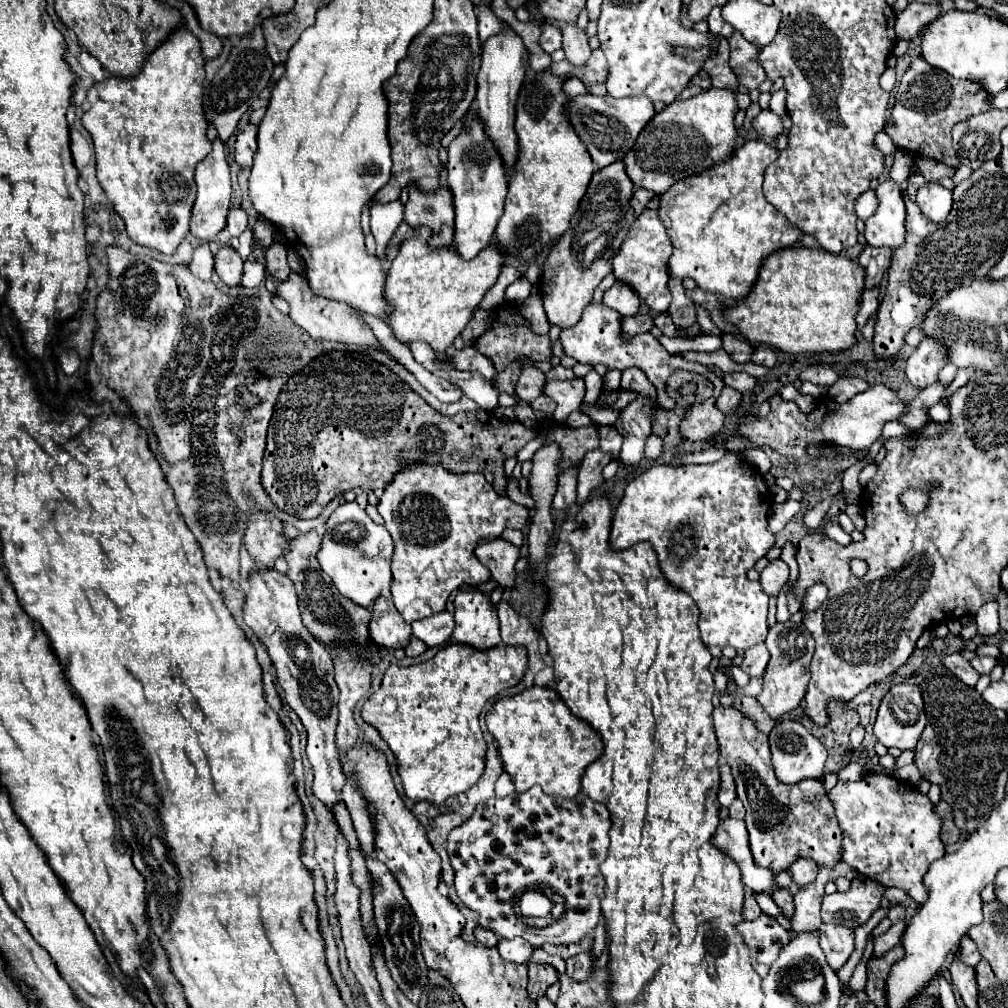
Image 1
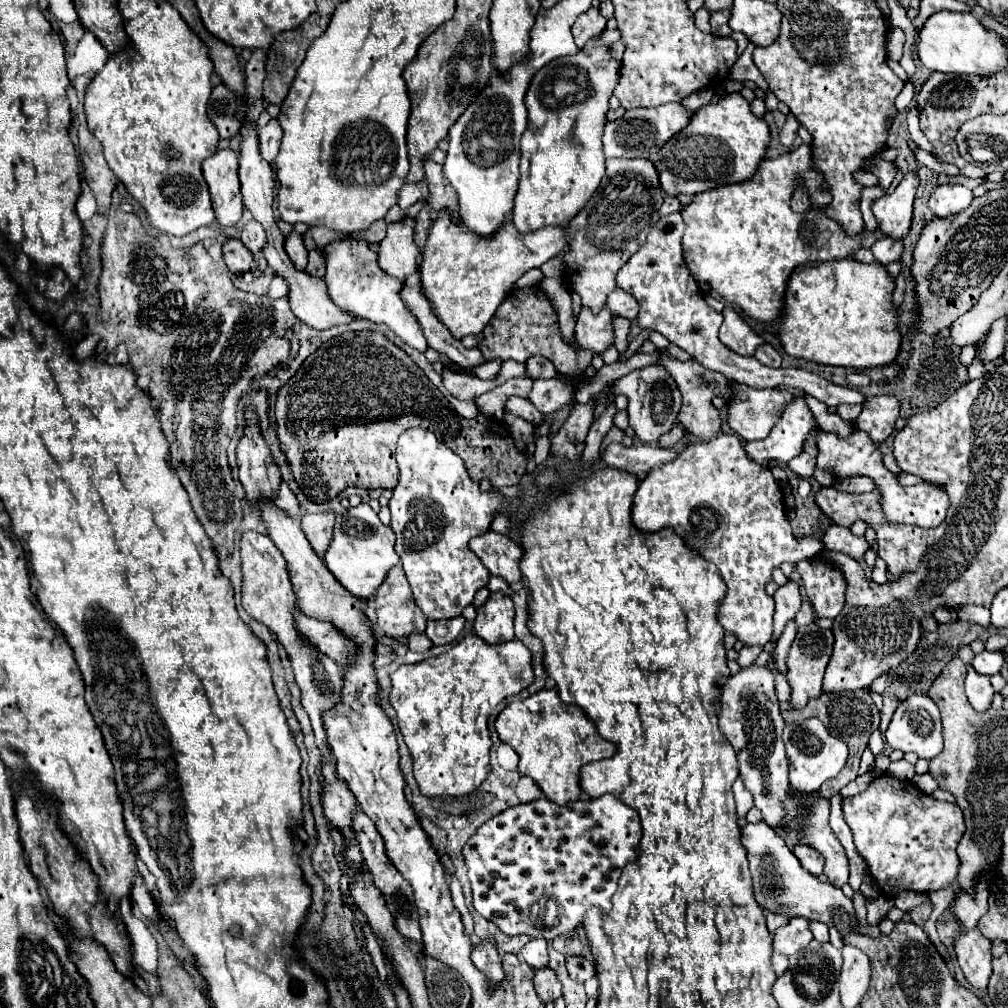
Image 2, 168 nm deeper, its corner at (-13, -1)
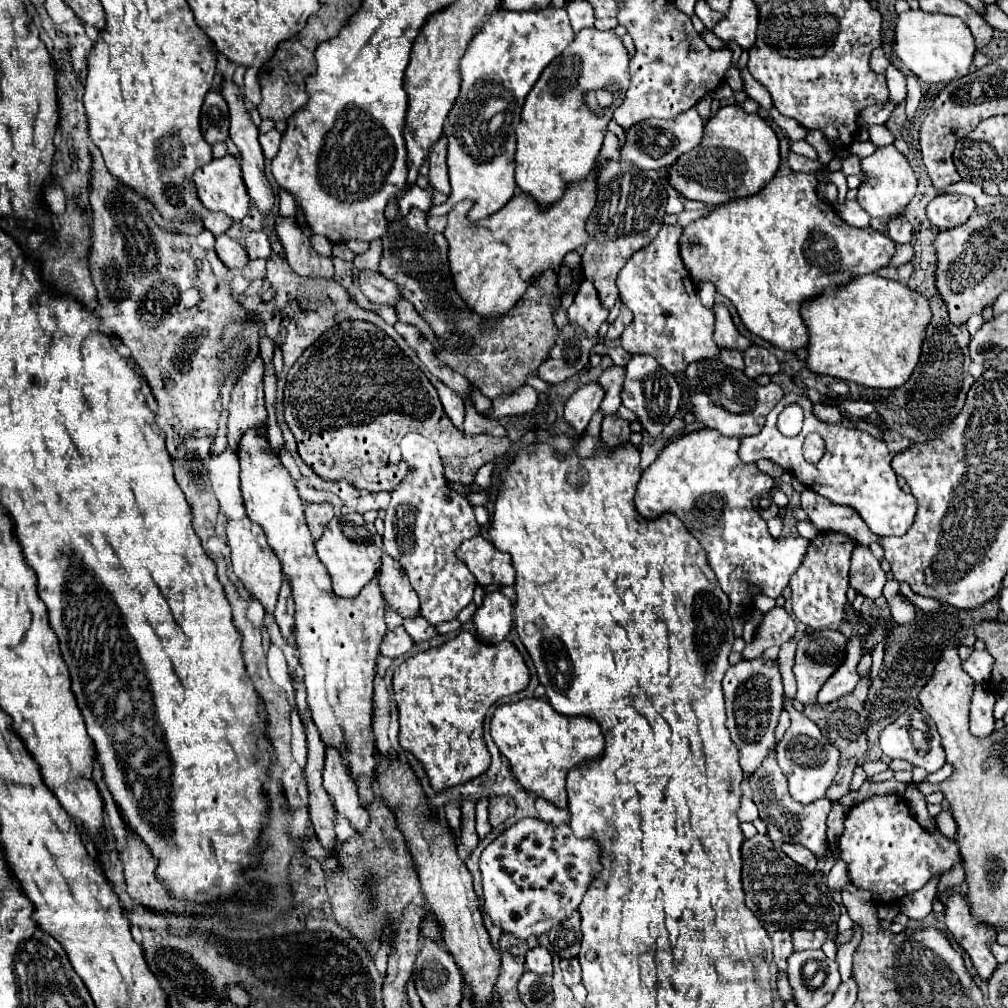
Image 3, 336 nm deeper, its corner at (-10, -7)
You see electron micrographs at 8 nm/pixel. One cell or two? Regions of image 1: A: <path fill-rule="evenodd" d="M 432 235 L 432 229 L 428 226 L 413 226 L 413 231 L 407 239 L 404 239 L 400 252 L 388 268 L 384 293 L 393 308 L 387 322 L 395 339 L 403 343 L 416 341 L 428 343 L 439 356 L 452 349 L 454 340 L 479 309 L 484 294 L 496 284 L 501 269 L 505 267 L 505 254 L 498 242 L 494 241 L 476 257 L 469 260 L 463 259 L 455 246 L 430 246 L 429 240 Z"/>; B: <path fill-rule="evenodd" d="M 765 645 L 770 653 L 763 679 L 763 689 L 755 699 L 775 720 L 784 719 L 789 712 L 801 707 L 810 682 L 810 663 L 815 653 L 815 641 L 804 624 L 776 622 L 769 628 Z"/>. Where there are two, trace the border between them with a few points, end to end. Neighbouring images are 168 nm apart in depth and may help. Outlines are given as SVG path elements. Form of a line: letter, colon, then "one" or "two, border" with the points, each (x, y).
A: one
B: one

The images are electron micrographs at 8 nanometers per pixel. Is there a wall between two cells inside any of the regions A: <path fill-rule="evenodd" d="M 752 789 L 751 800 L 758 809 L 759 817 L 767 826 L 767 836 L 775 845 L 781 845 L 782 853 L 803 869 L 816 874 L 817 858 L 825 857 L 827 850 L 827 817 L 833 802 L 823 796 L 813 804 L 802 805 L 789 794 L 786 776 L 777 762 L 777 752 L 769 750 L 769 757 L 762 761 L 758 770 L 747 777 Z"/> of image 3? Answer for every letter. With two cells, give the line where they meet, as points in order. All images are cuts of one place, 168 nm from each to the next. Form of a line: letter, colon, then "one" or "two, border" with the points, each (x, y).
A: two, border (780, 844), (790, 842), (804, 845), (817, 857)

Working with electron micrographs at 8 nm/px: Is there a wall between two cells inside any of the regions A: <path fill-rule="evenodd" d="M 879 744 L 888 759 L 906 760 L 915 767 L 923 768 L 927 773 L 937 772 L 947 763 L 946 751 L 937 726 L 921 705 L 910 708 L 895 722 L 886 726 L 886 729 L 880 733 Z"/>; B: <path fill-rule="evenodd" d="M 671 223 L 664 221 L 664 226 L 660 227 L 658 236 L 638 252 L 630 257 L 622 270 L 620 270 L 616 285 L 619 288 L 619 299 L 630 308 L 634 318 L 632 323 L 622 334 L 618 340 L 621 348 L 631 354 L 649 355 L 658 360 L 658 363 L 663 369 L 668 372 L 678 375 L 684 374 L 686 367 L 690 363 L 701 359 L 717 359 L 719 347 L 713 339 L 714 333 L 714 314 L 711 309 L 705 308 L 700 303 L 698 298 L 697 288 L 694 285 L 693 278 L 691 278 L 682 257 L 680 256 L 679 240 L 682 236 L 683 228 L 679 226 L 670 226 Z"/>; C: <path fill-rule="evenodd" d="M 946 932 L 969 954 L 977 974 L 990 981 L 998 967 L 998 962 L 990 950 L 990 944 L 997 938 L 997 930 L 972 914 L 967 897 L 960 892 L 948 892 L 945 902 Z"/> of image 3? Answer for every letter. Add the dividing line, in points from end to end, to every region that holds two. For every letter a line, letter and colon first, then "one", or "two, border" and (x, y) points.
A: one
B: one
C: one

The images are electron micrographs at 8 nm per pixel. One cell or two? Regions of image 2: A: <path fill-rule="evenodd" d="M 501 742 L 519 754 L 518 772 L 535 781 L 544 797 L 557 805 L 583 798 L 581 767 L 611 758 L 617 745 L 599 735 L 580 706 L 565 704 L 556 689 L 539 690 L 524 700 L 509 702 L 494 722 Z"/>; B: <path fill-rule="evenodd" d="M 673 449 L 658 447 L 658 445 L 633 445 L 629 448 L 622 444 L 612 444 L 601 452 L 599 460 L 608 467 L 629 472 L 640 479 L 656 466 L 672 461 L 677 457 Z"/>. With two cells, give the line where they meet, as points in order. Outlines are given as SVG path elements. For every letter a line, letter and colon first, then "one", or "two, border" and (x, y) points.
A: one
B: one

